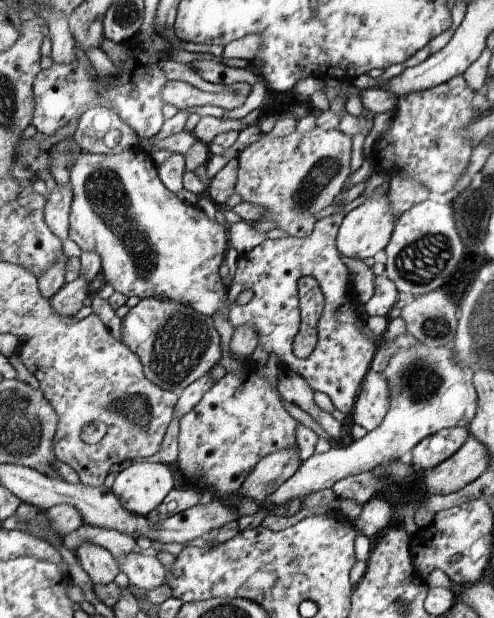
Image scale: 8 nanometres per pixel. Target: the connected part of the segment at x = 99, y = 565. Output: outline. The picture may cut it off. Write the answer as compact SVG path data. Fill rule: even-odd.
M82 541L82 544L74 550L74 554L93 584L105 585L112 580L113 575L121 572L119 562L112 553L96 543Z

